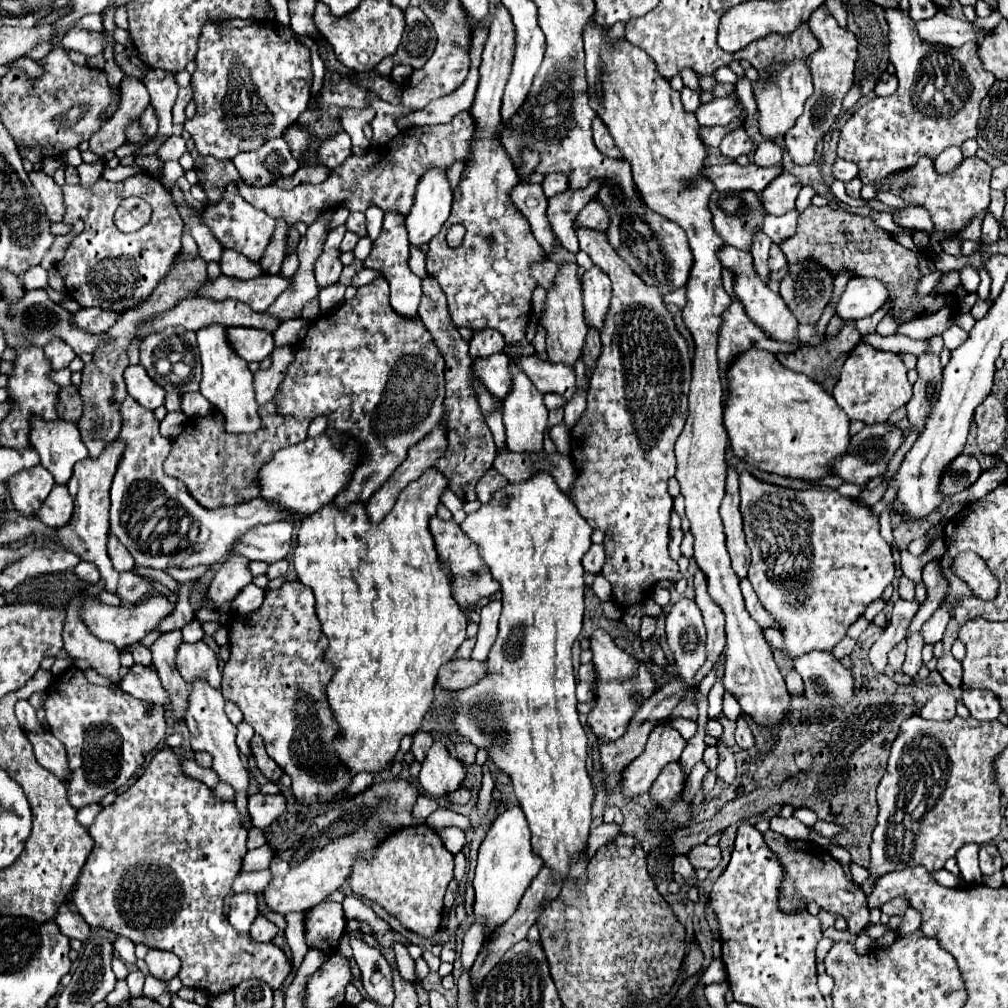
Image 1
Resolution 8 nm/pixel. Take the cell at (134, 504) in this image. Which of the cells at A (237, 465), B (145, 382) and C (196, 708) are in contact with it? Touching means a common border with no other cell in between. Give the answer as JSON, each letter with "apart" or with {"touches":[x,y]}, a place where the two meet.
{"A":{"touches":[190,492]},"B":{"touches":[138,403]},"C":"apart"}

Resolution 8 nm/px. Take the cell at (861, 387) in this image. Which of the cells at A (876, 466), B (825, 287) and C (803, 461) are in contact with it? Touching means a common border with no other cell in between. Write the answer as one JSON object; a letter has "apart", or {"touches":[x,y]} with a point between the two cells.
{"A":{"touches":[876,423]},"B":"apart","C":{"touches":[839,406]}}

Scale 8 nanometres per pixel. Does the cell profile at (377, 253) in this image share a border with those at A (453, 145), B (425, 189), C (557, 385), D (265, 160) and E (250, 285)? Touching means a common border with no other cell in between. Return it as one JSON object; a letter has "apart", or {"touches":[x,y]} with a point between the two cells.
{"A":{"touches":[395,211]},"B":{"touches":[406,231]},"C":"apart","D":"apart","E":"apart"}

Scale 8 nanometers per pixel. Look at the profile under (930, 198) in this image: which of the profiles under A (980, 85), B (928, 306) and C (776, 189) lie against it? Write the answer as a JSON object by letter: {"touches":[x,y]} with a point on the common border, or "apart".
{"A":{"touches":[909,166]},"B":"apart","C":"apart"}

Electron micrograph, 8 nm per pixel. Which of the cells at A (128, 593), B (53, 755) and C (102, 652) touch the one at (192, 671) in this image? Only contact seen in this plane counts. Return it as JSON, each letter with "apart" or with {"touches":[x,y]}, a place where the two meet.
{"A":"apart","B":"apart","C":"apart"}

